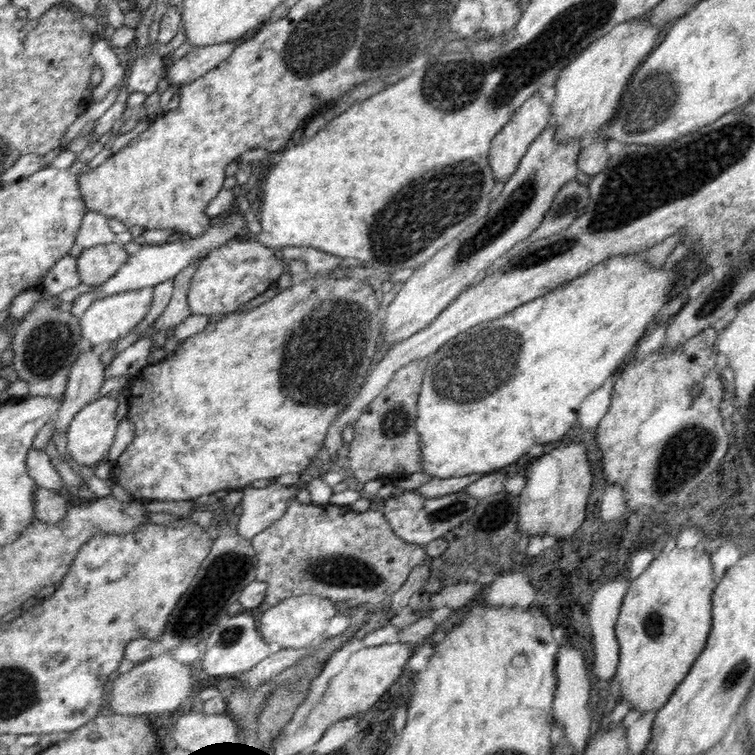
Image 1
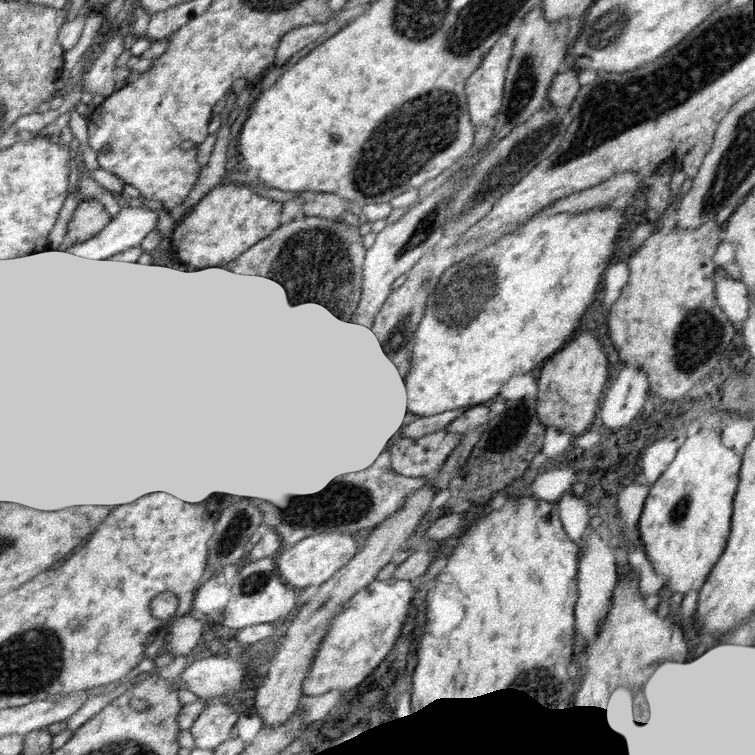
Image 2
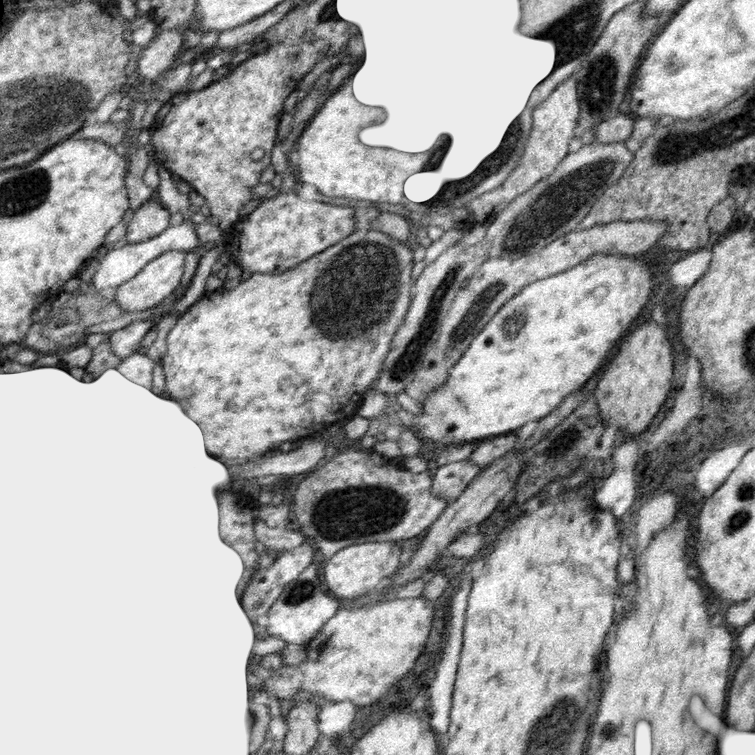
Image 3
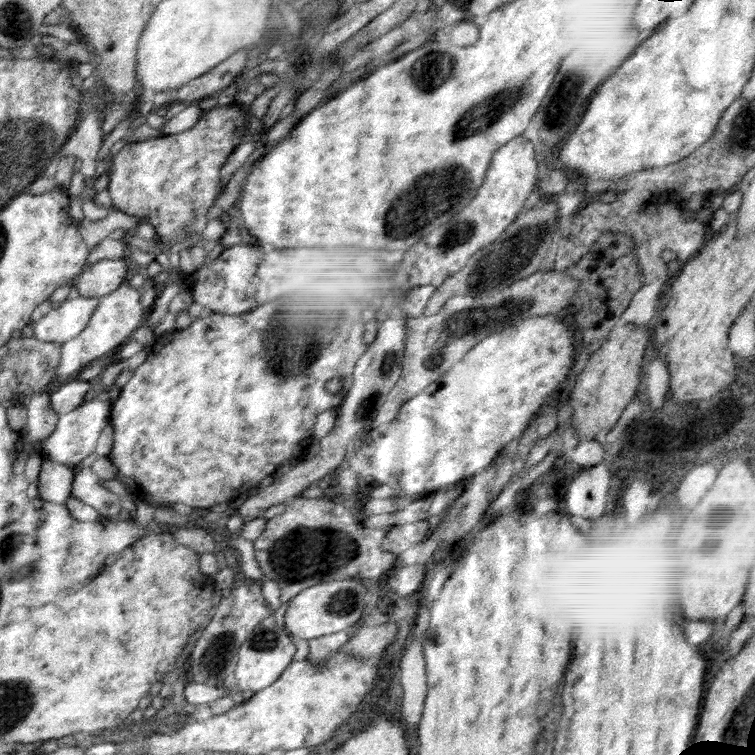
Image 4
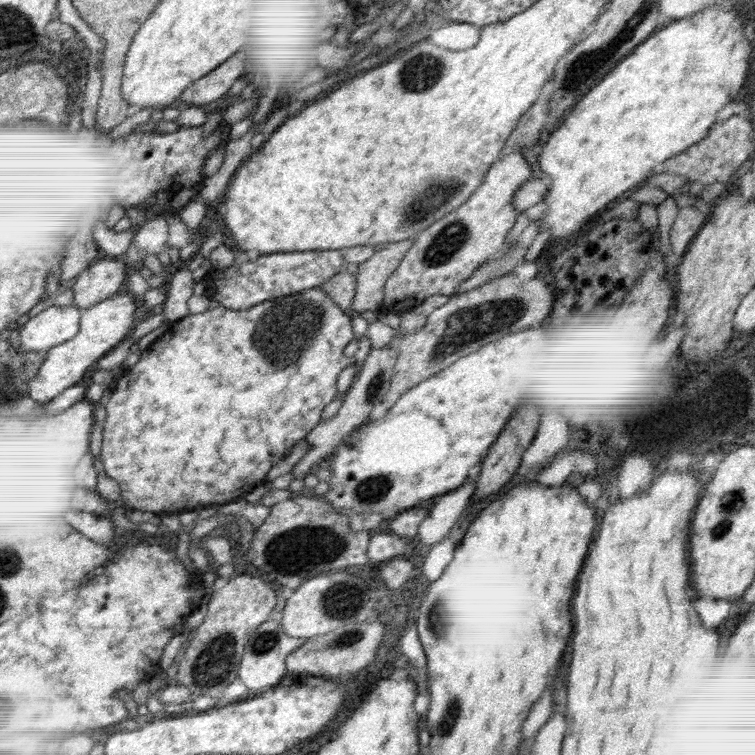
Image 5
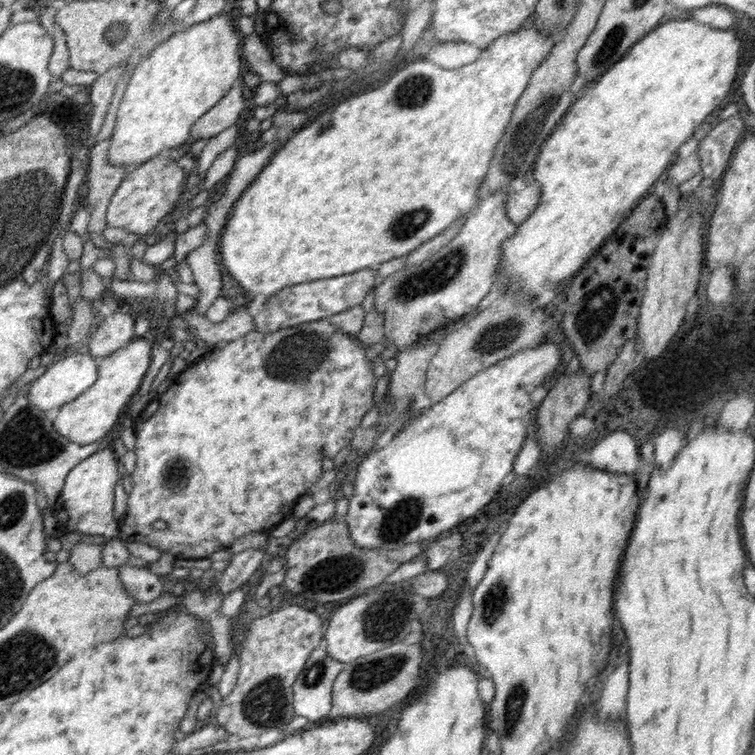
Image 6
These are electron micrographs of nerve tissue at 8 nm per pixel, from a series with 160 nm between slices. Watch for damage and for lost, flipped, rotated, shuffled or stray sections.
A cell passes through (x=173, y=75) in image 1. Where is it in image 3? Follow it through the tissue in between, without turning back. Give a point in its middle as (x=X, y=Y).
(x=229, y=41)

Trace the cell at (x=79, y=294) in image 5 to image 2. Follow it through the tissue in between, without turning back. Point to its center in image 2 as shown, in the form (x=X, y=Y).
(x=90, y=219)

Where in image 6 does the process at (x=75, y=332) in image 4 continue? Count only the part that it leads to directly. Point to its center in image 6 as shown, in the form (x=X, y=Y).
(x=76, y=375)

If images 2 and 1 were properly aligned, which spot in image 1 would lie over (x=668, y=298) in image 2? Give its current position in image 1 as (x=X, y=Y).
(x=667, y=389)

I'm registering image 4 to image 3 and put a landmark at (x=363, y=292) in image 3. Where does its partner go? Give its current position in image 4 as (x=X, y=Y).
(x=324, y=337)

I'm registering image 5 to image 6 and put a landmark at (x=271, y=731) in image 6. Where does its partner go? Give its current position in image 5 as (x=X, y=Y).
(x=215, y=699)

